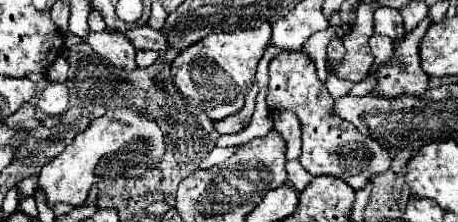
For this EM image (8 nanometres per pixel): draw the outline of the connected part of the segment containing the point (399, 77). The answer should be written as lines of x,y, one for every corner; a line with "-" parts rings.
426,17
416,29
412,29
402,43
396,45
392,59
384,67
376,69
376,97
400,97
416,95
420,97
428,89
428,75
420,67
418,43
426,33
430,19

